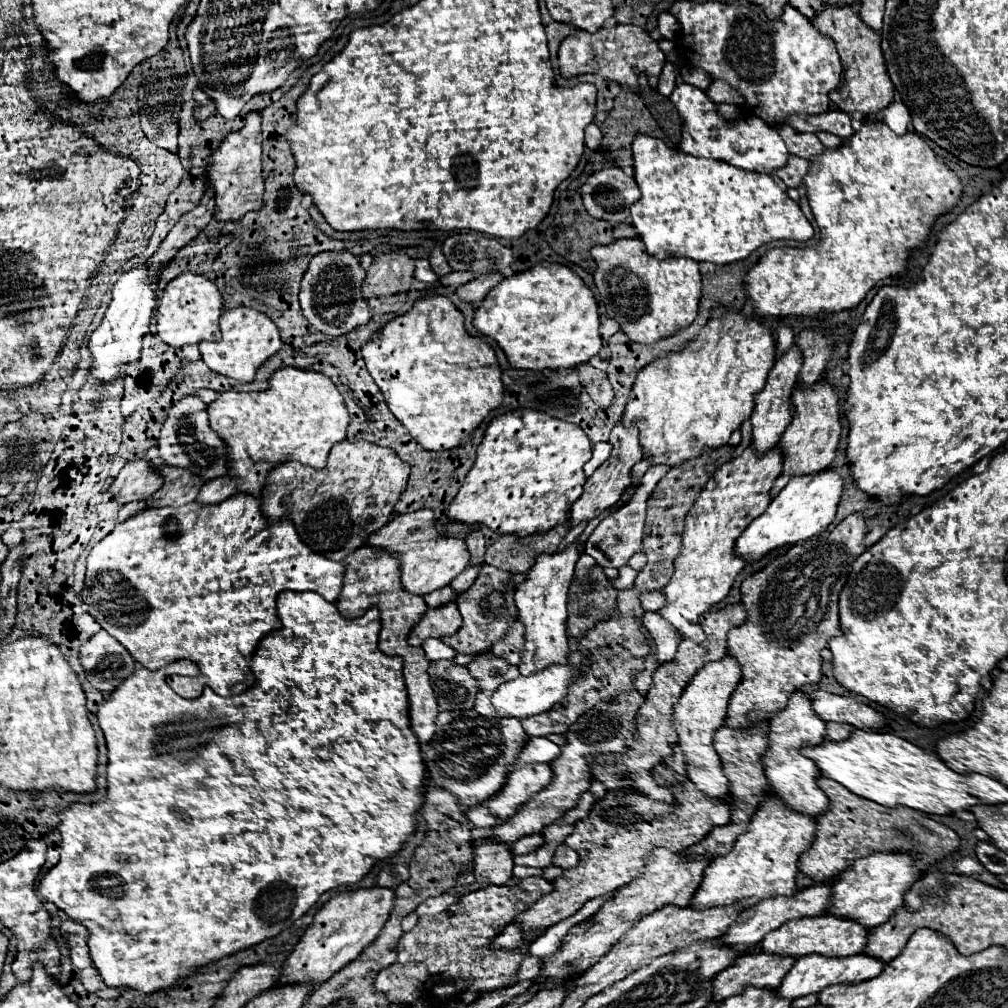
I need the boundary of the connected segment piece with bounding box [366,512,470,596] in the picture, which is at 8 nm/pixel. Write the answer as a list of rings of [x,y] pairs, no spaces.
[[[416,512],[396,516],[394,520],[390,520],[382,530],[370,534],[366,546],[396,554],[400,558],[404,590],[418,596],[426,596],[442,586],[448,586],[468,566],[470,560],[470,552],[466,550],[464,540],[440,538],[432,526],[426,528],[422,524],[422,518],[418,520]]]

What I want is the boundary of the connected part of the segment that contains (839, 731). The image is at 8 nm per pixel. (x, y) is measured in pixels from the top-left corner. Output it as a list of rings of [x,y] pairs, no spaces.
[[[828,722],[828,724],[826,724],[826,730],[828,730],[828,734],[826,734],[828,740],[840,740],[840,738],[848,738],[848,736],[850,736],[852,726],[848,726],[848,724]]]

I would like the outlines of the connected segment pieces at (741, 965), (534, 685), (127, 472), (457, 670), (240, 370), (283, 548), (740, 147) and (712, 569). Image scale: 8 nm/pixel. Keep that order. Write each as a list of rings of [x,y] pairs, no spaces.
[[[750,952],[738,956],[732,966],[712,978],[714,998],[712,1002],[722,1002],[728,996],[742,994],[746,986],[770,988],[776,990],[784,978],[784,974],[792,968],[794,960],[788,956]]]
[[[570,652],[570,658],[568,658],[568,664],[566,666],[548,666],[546,670],[538,672],[538,674],[532,674],[532,676],[518,676],[514,680],[508,680],[504,684],[500,684],[490,700],[496,708],[496,716],[500,718],[530,718],[530,716],[536,716],[536,714],[542,714],[542,712],[548,712],[554,704],[558,704],[566,692],[568,692],[568,682],[574,680],[574,676],[578,674],[576,666],[582,664],[586,660],[584,654],[580,652]]]
[[[136,460],[136,462],[128,462],[122,468],[122,472],[108,490],[120,504],[128,504],[128,502],[148,500],[160,486],[162,486],[162,478],[150,466],[150,462]]]
[[[440,660],[430,664],[428,674],[440,710],[474,708],[480,686],[466,666],[458,666],[454,660]]]
[[[240,306],[234,310],[224,310],[220,318],[222,328],[222,340],[218,342],[200,342],[200,354],[204,364],[222,376],[240,380],[240,382],[252,382],[256,376],[256,370],[280,350],[280,334],[276,324],[262,312],[256,312],[252,308]]]
[[[234,494],[216,506],[200,506],[198,502],[190,502],[180,508],[148,508],[148,510],[138,512],[134,518],[118,524],[102,542],[98,542],[92,548],[92,552],[88,556],[88,570],[86,570],[86,584],[82,590],[82,600],[88,604],[88,614],[110,636],[114,636],[130,652],[130,656],[136,662],[140,662],[144,668],[158,670],[176,660],[192,660],[200,668],[200,674],[204,676],[206,686],[210,686],[220,696],[234,696],[234,694],[242,694],[256,682],[256,678],[250,670],[250,662],[252,662],[258,642],[266,634],[282,628],[280,618],[276,614],[276,596],[286,590],[292,590],[292,592],[312,590],[312,592],[318,592],[320,596],[324,596],[328,602],[336,602],[338,594],[342,590],[342,582],[344,582],[344,564],[342,562],[330,562],[328,558],[322,558],[322,554],[314,554],[298,538],[294,526],[288,520],[268,526],[266,518],[260,510],[260,498],[250,496],[250,494]]]
[[[684,82],[684,84],[676,86],[670,100],[684,120],[680,148],[686,154],[692,154],[698,158],[722,160],[736,168],[760,172],[760,174],[774,174],[774,170],[778,170],[780,166],[786,166],[786,160],[790,160],[790,156],[792,156],[774,126],[770,126],[754,116],[746,116],[746,118],[738,118],[736,122],[728,122],[724,116],[718,114],[718,104],[714,100],[710,100],[704,90],[696,88],[692,84]]]
[[[748,446],[740,458],[734,458],[718,468],[714,478],[696,498],[694,508],[686,516],[682,550],[674,560],[674,574],[662,588],[666,604],[658,610],[658,614],[676,628],[680,638],[690,638],[692,642],[702,642],[706,638],[700,626],[700,616],[728,596],[734,578],[744,568],[744,560],[732,552],[734,542],[746,526],[768,508],[770,488],[780,474],[782,454],[778,448],[760,458],[752,446]]]

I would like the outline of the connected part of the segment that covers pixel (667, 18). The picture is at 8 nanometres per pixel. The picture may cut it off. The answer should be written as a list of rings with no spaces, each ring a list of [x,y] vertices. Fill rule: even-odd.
[[[664,12],[664,14],[660,14],[660,18],[658,18],[658,30],[660,30],[660,34],[662,34],[666,40],[674,40],[676,34],[680,32],[680,24],[678,24],[678,20],[676,20],[672,14]]]

